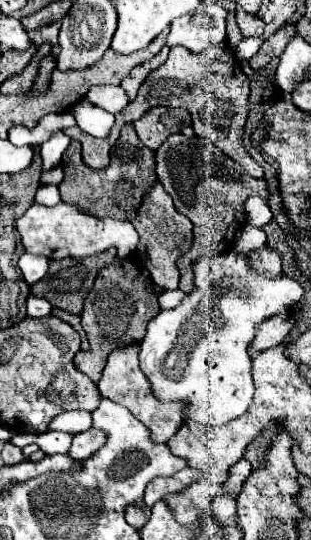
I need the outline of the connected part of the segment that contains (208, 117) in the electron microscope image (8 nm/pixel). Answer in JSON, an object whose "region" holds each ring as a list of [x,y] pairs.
{"region":[[[174,46],[168,54],[168,60],[160,68],[150,72],[148,78],[142,82],[138,96],[124,110],[116,114],[116,122],[106,138],[94,138],[82,132],[78,126],[72,126],[70,130],[66,130],[66,134],[74,140],[80,140],[80,144],[84,144],[84,162],[90,168],[106,168],[110,162],[110,148],[118,140],[124,122],[138,120],[144,112],[148,112],[148,108],[154,106],[186,108],[192,114],[192,126],[196,134],[200,134],[204,140],[212,142],[224,154],[240,162],[252,178],[264,178],[262,166],[250,158],[250,154],[242,144],[244,122],[248,118],[248,92],[250,92],[248,76],[242,72],[242,66],[236,60],[232,48],[210,46],[200,54],[192,54],[188,48]]]}

